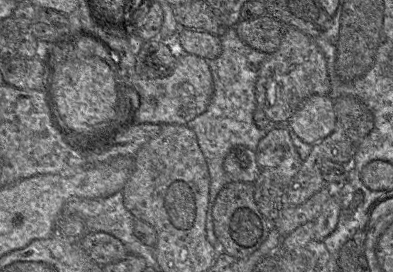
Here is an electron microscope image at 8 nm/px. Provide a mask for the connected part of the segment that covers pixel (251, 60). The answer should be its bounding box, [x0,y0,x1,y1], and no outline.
[186,27,313,253]

